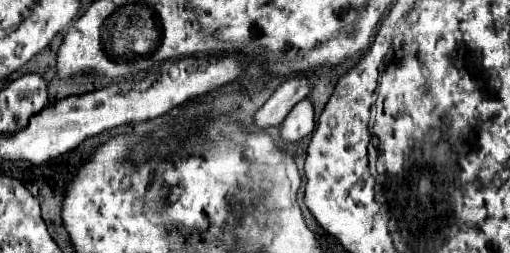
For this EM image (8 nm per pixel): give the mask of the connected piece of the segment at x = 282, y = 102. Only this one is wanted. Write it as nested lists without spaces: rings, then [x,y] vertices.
[[[301,75],[301,77],[293,77],[287,79],[271,97],[269,101],[255,113],[255,123],[265,129],[265,127],[273,127],[279,125],[289,111],[293,109],[293,105],[301,99],[305,99],[311,93],[311,79]]]

